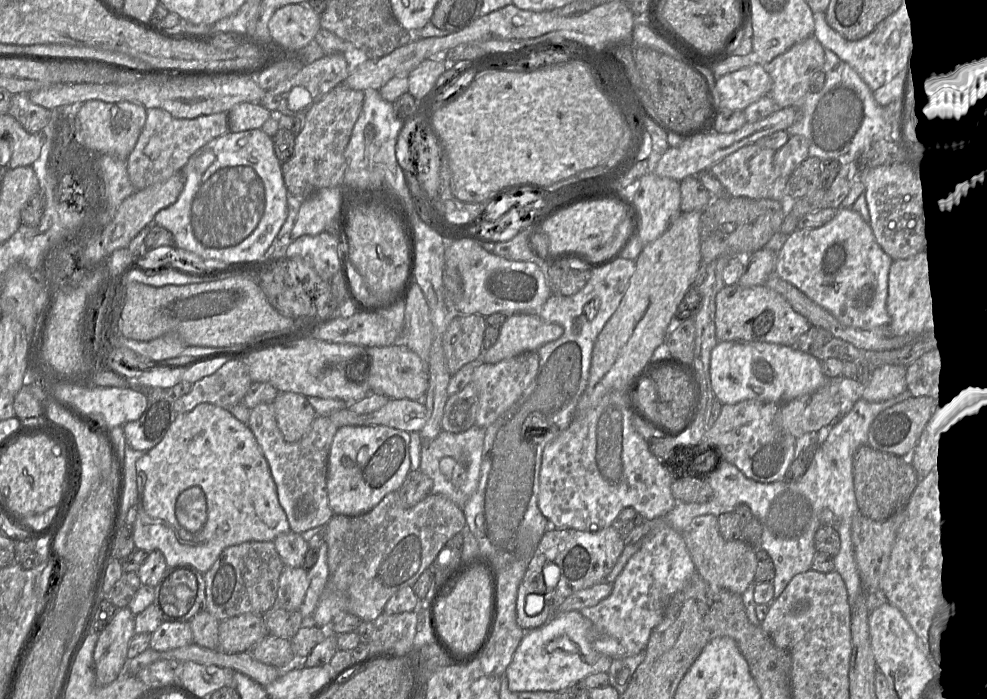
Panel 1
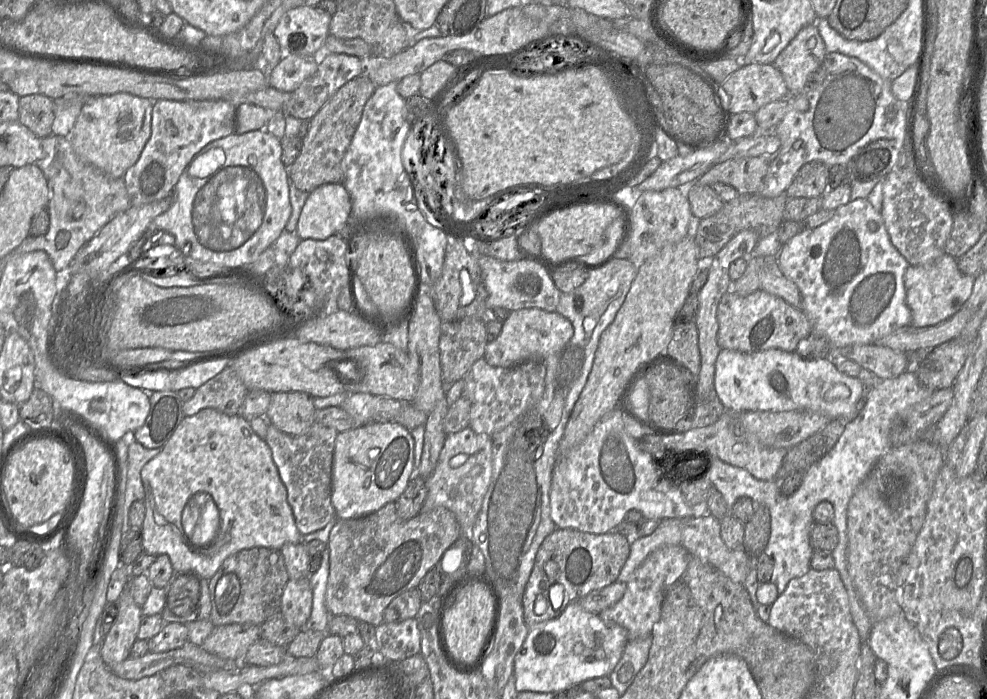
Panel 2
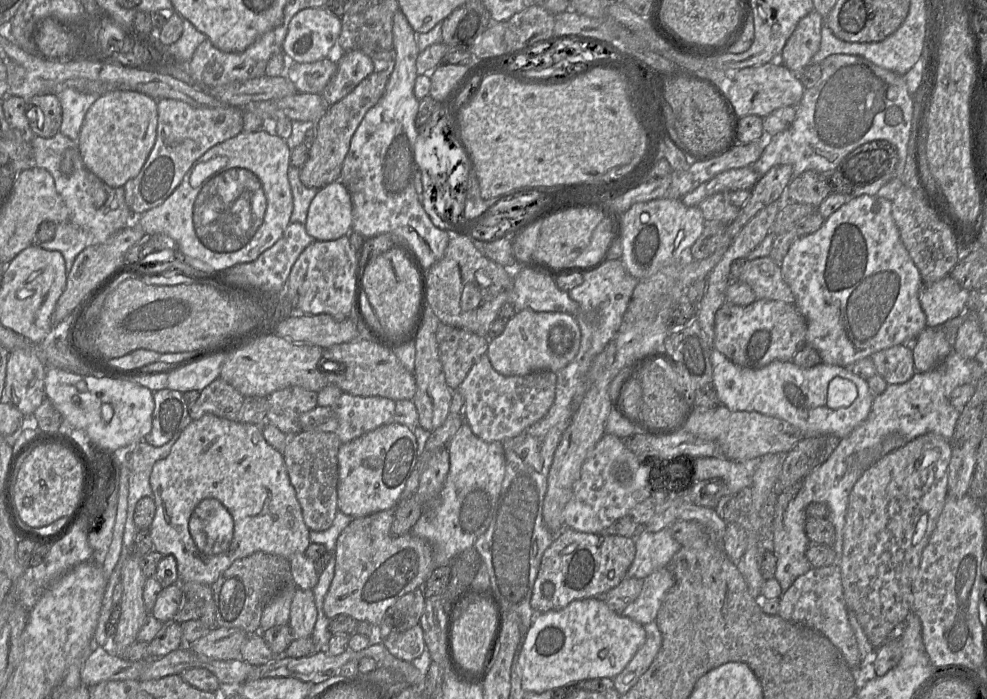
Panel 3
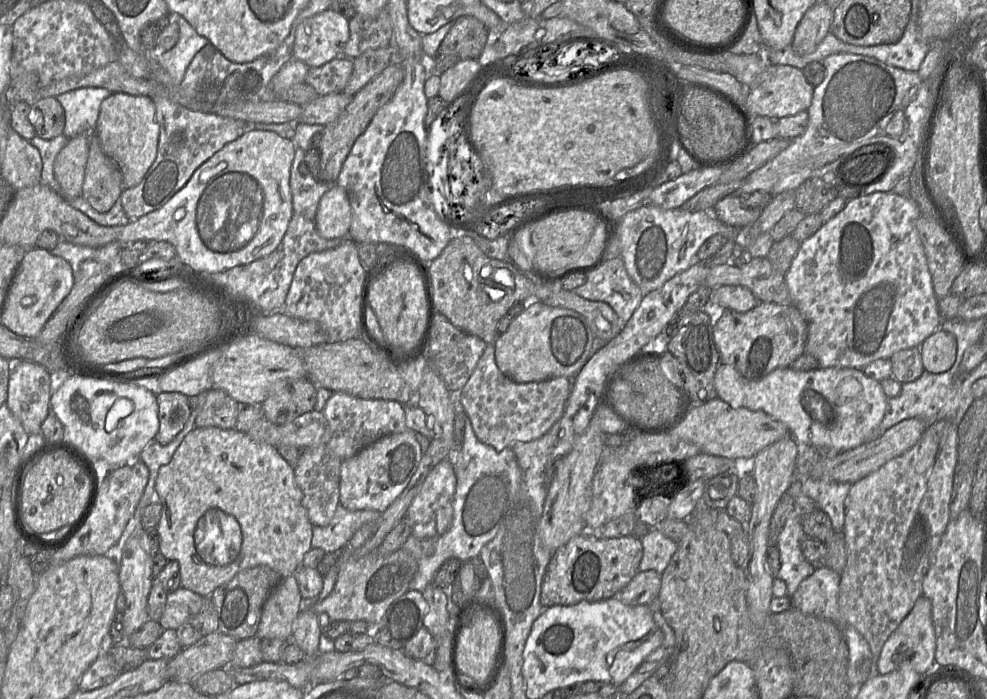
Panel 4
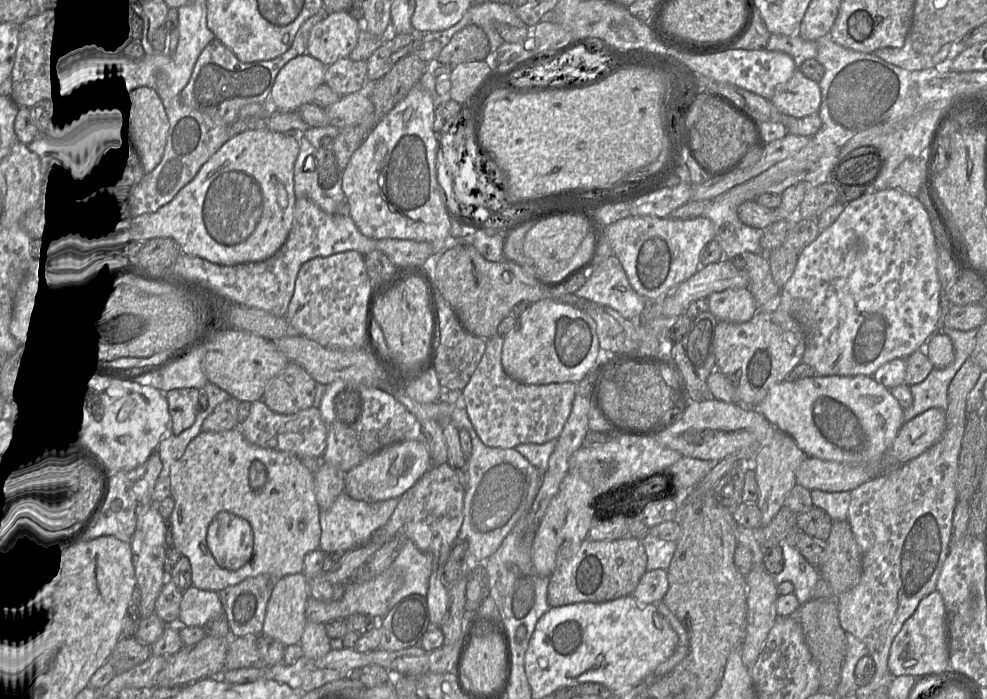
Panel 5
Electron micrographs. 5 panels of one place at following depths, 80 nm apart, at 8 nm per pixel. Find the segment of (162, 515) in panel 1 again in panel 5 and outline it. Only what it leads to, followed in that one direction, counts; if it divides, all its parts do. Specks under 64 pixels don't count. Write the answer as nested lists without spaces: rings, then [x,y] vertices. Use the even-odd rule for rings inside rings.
[[[239,429],[201,432],[195,437],[188,444],[183,456],[171,466],[170,491],[174,500],[174,509],[167,522],[172,536],[172,547],[189,560],[192,586],[197,589],[219,593],[221,590],[236,585],[247,578],[262,574],[279,579],[287,575],[301,573],[304,556],[319,547],[321,537],[320,508],[314,492],[314,473],[301,463],[299,457],[251,445]]]

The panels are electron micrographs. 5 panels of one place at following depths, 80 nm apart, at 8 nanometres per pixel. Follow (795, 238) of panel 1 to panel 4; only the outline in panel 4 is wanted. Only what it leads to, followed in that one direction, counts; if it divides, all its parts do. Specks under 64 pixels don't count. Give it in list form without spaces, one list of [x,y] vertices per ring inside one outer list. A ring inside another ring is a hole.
[[[893,191],[861,195],[849,200],[843,210],[800,243],[785,280],[790,303],[807,322],[805,353],[817,359],[821,368],[863,370],[875,360],[889,359],[900,350],[919,347],[940,328],[939,300],[915,225],[921,215],[909,196]]]

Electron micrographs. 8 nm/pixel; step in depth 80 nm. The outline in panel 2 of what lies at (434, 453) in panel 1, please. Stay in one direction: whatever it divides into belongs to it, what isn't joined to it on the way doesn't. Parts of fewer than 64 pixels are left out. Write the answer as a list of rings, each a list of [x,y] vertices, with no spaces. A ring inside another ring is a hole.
[[[470,427],[446,435],[437,465],[432,474],[425,479],[427,496],[420,512],[428,512],[438,507],[448,509],[454,514],[460,525],[461,536],[472,541],[472,528],[482,508],[492,472],[493,447],[490,435],[476,433]],[[458,454],[466,454],[467,460],[460,467],[452,468],[449,465],[450,459]]]

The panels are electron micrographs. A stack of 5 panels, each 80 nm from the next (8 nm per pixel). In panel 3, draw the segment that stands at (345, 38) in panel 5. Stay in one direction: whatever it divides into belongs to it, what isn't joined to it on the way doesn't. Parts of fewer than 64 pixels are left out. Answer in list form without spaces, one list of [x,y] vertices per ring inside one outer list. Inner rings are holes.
[[[306,8],[295,14],[288,25],[282,52],[289,62],[312,63],[330,58],[337,51],[341,33],[341,17],[330,14],[324,8]]]

